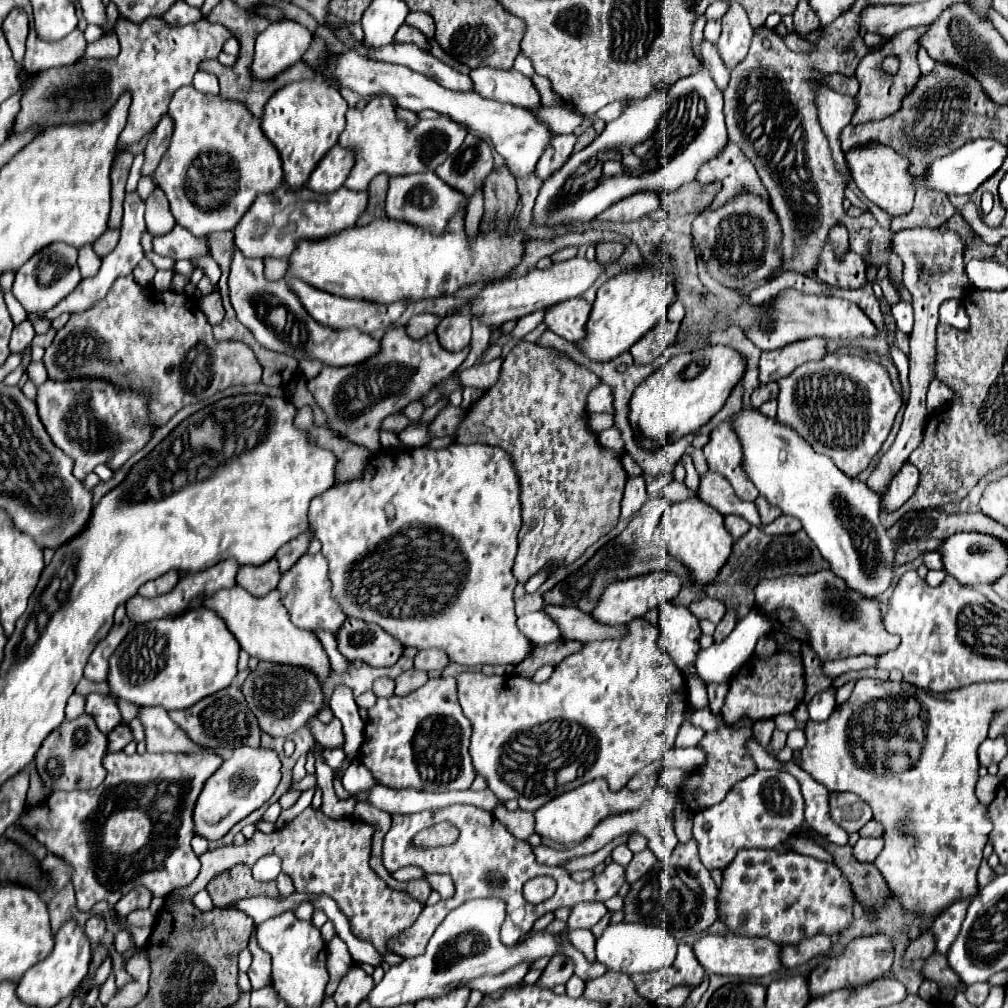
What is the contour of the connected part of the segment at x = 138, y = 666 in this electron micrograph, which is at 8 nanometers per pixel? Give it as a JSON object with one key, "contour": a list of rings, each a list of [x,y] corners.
{"contour":[[[207,608],[187,610],[173,618],[135,624],[109,658],[107,686],[111,696],[135,706],[183,710],[231,684],[237,674],[239,644],[225,622]]]}

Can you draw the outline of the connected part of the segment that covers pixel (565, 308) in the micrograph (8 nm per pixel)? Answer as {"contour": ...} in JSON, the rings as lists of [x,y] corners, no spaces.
{"contour":[[[581,298],[567,300],[563,304],[555,304],[547,310],[545,324],[549,326],[549,330],[559,334],[567,342],[577,344],[579,340],[585,340],[585,336],[587,336],[585,324],[589,320],[589,312],[591,312],[589,302],[585,302]]]}

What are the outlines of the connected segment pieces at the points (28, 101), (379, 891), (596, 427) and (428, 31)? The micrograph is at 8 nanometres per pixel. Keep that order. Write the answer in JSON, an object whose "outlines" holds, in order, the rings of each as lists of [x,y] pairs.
{"outlines":[[[[119,18],[115,24],[115,34],[119,38],[121,52],[117,58],[111,60],[85,60],[85,62],[75,62],[69,64],[67,68],[55,68],[51,72],[41,72],[35,80],[25,80],[27,92],[23,94],[21,100],[21,112],[15,120],[13,132],[21,132],[23,128],[29,126],[39,126],[41,130],[65,122],[95,122],[107,110],[115,104],[115,100],[121,96],[123,90],[129,90],[133,94],[133,102],[129,108],[129,120],[127,126],[119,138],[119,148],[125,148],[133,142],[139,142],[143,136],[147,136],[155,124],[165,116],[167,104],[173,96],[173,92],[181,86],[187,86],[193,82],[193,74],[199,70],[199,64],[205,60],[215,60],[223,48],[223,42],[231,38],[231,32],[219,24],[211,24],[209,20],[199,20],[195,24],[187,26],[169,26],[163,20],[145,20],[141,26],[139,24],[127,24],[127,20]]],[[[309,806],[303,814],[299,814],[295,820],[291,820],[287,826],[283,826],[279,832],[273,832],[271,836],[255,832],[255,836],[247,840],[243,846],[231,844],[201,854],[199,856],[201,872],[195,878],[195,884],[191,884],[191,888],[177,888],[175,896],[181,896],[183,900],[191,900],[191,892],[203,890],[211,882],[211,878],[233,868],[235,864],[253,866],[261,856],[277,854],[283,862],[281,870],[287,876],[291,876],[291,880],[295,876],[297,892],[331,896],[337,902],[339,910],[347,916],[351,924],[351,932],[357,938],[371,942],[385,956],[387,940],[407,930],[417,920],[423,906],[419,906],[407,894],[387,888],[387,884],[371,870],[369,860],[373,832],[375,832],[373,826],[357,818],[334,820],[325,816],[321,810],[313,810]]],[[[595,414],[595,416],[589,416],[589,428],[597,434],[599,430],[605,430],[605,428],[611,428],[613,426],[613,416],[607,416],[607,414]]],[[[411,12],[405,22],[407,22],[409,26],[421,30],[427,38],[433,38],[433,34],[435,34],[435,24],[433,24],[431,16],[427,16],[425,12]]]]}

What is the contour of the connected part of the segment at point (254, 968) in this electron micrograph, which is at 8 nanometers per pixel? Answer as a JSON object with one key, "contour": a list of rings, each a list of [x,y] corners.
{"contour":[[[257,928],[253,930],[251,940],[249,940],[249,950],[253,956],[253,962],[251,962],[251,968],[247,974],[249,974],[249,980],[253,984],[253,990],[259,990],[271,982],[271,962],[269,962],[269,954],[257,946],[255,932],[257,932]]]}

